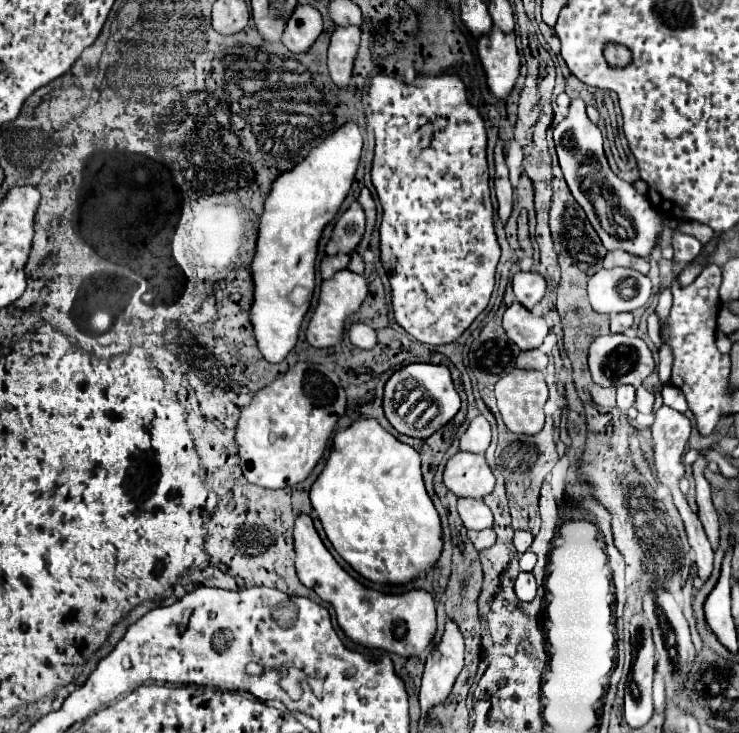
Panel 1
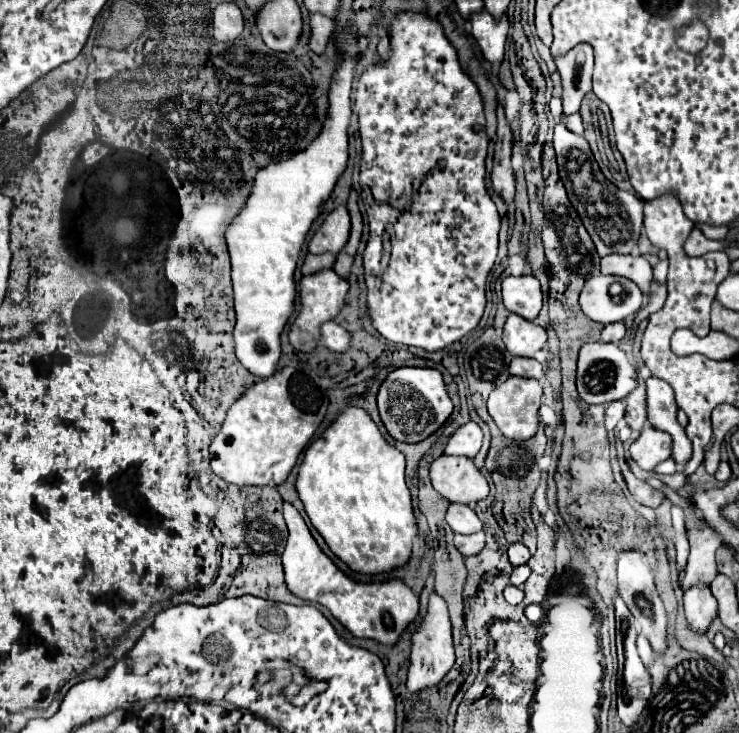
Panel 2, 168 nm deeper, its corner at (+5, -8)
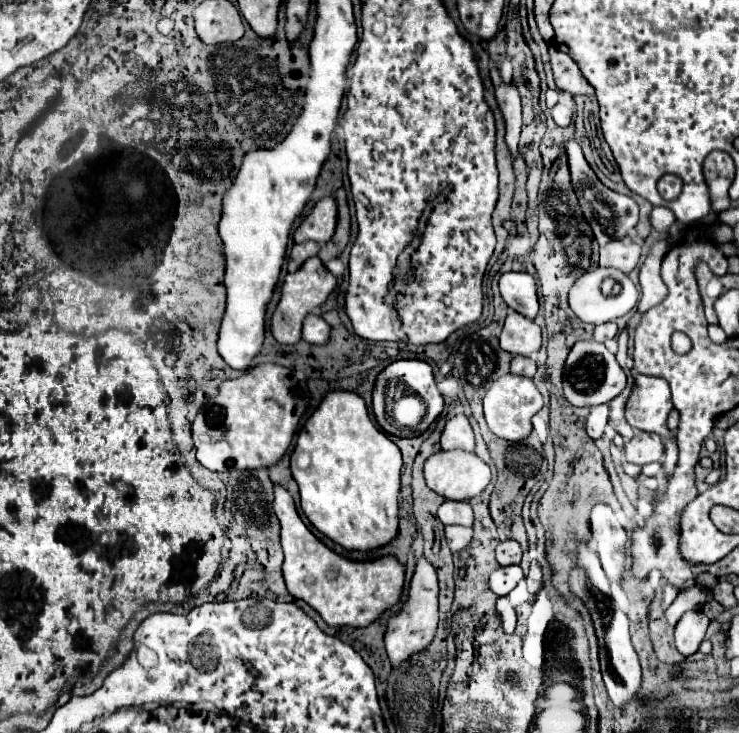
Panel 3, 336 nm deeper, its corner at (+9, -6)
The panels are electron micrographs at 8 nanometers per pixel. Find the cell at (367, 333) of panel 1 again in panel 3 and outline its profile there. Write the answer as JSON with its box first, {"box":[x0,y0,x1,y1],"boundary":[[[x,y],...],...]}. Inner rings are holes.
{"box":[301,314,331,344],"boundary":[[[307,314],[303,320],[303,330],[301,338],[309,344],[325,344],[329,340],[331,326],[317,314]]]}

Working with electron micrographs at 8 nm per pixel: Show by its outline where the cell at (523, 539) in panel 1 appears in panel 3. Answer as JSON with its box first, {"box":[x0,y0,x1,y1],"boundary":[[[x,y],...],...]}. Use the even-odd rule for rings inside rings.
{"box":[495,540,523,566],"boundary":[[[505,540],[505,542],[501,542],[501,544],[495,548],[495,554],[497,554],[497,562],[499,562],[501,566],[509,566],[509,564],[519,564],[523,552],[521,552],[519,542]]]}

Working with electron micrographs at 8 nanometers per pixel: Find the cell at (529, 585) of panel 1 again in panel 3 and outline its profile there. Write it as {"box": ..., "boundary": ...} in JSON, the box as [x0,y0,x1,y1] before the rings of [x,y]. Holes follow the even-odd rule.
{"box":[497,596,517,634],"boundary":[[[503,596],[497,600],[497,614],[501,618],[501,626],[507,634],[511,634],[515,630],[515,622],[517,622],[517,614],[513,610],[513,606],[509,604],[509,598]]]}

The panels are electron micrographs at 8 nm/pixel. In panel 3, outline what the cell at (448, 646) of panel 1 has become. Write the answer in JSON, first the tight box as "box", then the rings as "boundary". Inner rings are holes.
{"box":[385,556,439,664],"boundary":[[[421,556],[417,560],[413,578],[409,582],[409,594],[407,600],[403,604],[403,608],[391,616],[387,620],[387,632],[385,632],[385,648],[389,654],[391,664],[401,664],[405,660],[409,660],[409,656],[413,652],[421,652],[429,646],[429,642],[435,636],[437,630],[437,622],[439,622],[439,612],[437,612],[437,594],[439,594],[439,586],[437,586],[437,574],[435,568],[431,566],[431,562]]]}

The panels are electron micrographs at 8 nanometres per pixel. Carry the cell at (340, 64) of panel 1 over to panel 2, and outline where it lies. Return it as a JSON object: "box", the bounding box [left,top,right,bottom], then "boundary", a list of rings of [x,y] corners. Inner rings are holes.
{"box":[311,14,337,54],"boundary":[[[311,14],[311,50],[315,54],[323,54],[329,40],[335,36],[337,32],[337,26],[331,18],[325,18],[321,14]]]}

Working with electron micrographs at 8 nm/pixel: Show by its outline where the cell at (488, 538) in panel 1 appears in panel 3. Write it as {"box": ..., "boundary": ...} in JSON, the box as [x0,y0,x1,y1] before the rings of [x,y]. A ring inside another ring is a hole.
{"box":[445,526,473,552],"boundary":[[[445,526],[445,538],[447,538],[447,544],[449,544],[451,552],[463,550],[471,542],[471,536],[473,536],[471,528],[465,528],[465,526]]]}

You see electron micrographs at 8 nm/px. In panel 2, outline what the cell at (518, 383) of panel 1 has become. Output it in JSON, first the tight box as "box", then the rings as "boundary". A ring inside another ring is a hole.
{"box":[489,376,541,440],"boundary":[[[511,376],[507,382],[497,386],[489,394],[489,414],[499,426],[499,430],[509,438],[509,440],[529,440],[537,434],[539,428],[539,406],[541,406],[541,386],[533,378],[519,378]]]}

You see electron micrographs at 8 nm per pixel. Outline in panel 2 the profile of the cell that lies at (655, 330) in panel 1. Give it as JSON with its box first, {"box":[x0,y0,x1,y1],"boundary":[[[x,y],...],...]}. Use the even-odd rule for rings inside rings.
{"box":[601,254,651,296],"boundary":[[[609,254],[601,258],[601,274],[615,274],[625,276],[633,280],[643,294],[649,296],[651,292],[651,264],[643,256],[621,256],[621,254]]]}

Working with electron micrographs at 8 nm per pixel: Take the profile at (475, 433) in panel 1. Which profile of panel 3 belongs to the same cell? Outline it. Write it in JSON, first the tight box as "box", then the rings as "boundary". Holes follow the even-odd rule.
{"box":[441,414,475,450],"boundary":[[[457,414],[445,424],[445,430],[441,434],[441,448],[443,450],[453,450],[453,448],[473,450],[475,448],[473,430],[465,414]]]}

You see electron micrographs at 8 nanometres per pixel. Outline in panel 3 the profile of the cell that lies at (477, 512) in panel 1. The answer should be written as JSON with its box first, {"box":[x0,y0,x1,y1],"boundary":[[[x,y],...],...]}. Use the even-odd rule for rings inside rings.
{"box":[437,500,473,526],"boundary":[[[445,500],[439,506],[437,518],[443,524],[461,524],[461,526],[471,526],[473,524],[473,510],[467,502],[453,502],[453,500]]]}

